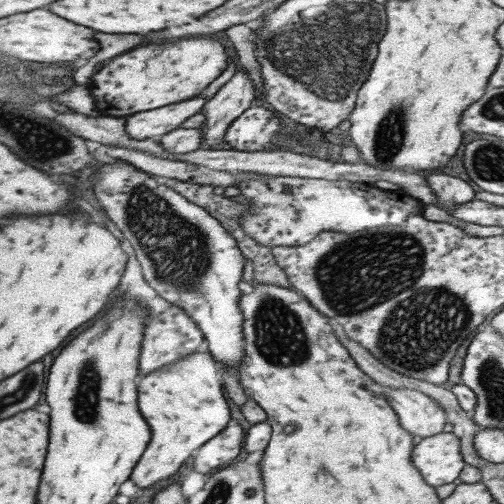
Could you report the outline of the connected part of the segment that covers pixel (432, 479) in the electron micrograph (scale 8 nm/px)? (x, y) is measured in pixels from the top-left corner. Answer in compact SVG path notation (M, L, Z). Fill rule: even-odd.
M441 432L417 442L411 452L411 462L423 480L437 488L459 478L461 470L467 466L459 448L461 442L453 432Z

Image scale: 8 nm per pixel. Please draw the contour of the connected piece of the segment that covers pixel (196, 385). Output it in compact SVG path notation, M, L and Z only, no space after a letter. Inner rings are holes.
M195 352L173 366L139 376L137 408L151 430L151 440L129 476L139 490L155 486L159 480L173 476L189 456L225 430L231 418L221 392L223 384L219 378L219 368L209 352Z

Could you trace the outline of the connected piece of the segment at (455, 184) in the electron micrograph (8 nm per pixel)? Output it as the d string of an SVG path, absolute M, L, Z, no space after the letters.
M435 174L427 176L427 184L435 196L433 206L445 210L447 214L453 214L461 204L475 200L475 192L459 178Z

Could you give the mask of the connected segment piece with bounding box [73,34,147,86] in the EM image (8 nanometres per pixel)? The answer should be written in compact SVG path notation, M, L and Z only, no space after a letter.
M97 34L95 36L99 40L99 44L103 46L93 58L89 58L85 64L77 66L77 72L73 74L73 82L81 84L81 86L89 86L93 72L103 64L103 60L109 60L113 56L119 56L143 42L147 42L147 38L137 36L137 34Z

